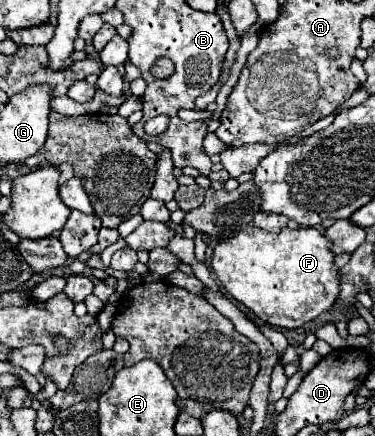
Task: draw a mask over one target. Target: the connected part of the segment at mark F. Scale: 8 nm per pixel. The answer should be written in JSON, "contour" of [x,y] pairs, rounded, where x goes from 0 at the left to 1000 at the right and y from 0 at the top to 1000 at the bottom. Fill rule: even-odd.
{"contour":[[[661,516],[640,534],[619,539],[613,548],[581,557],[565,580],[565,622],[581,640],[581,649],[656,709],[677,718],[693,736],[725,750],[757,750],[757,755],[789,755],[811,741],[843,732],[853,718],[875,713],[901,672],[907,672],[907,635],[901,617],[891,617],[891,585],[880,576],[880,562],[869,539],[848,525],[752,525],[747,534],[709,534],[704,525],[688,525],[677,516]]]}

